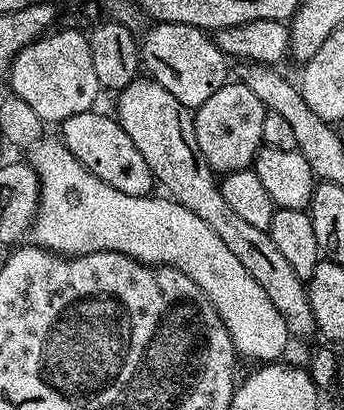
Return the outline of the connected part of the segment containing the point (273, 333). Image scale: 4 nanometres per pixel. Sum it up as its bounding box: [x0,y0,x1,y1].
[28,136,292,363]

